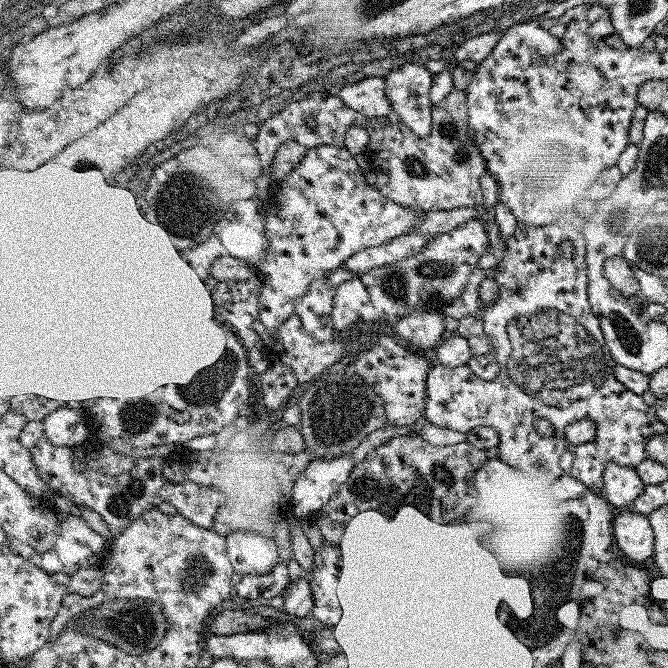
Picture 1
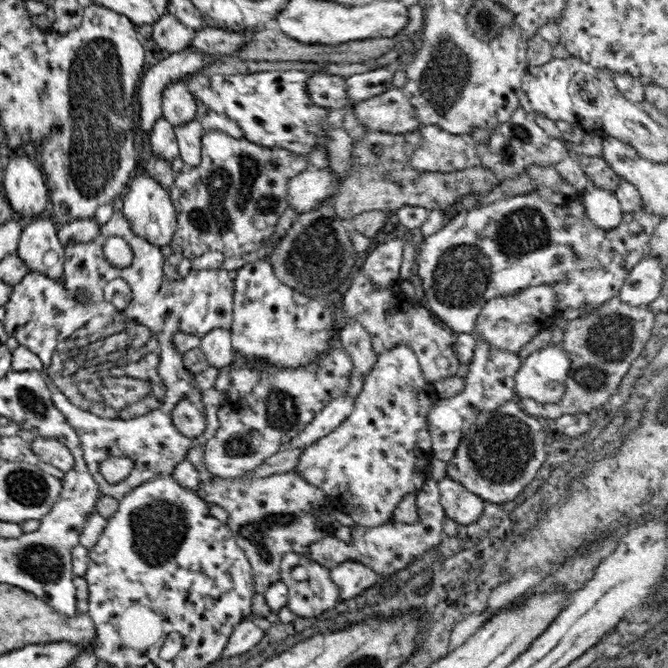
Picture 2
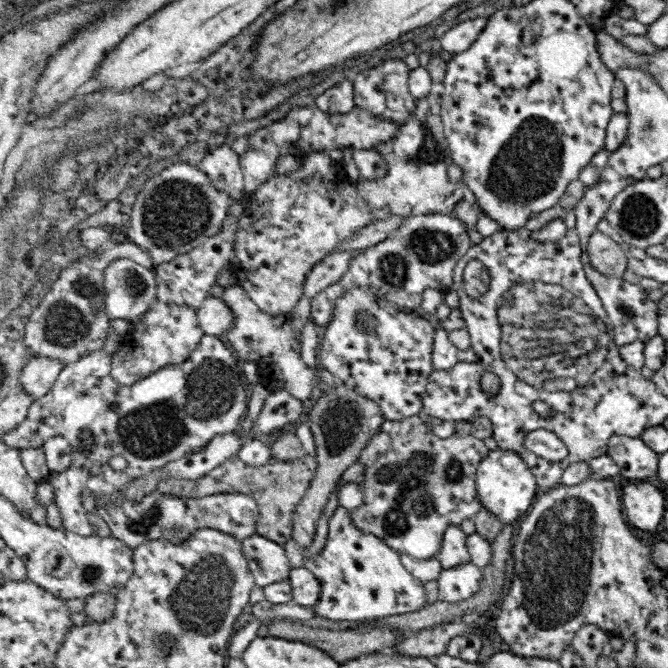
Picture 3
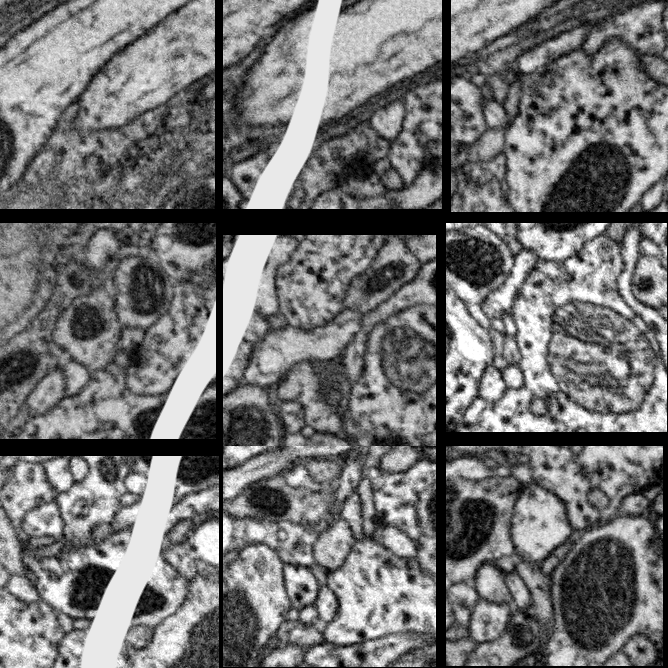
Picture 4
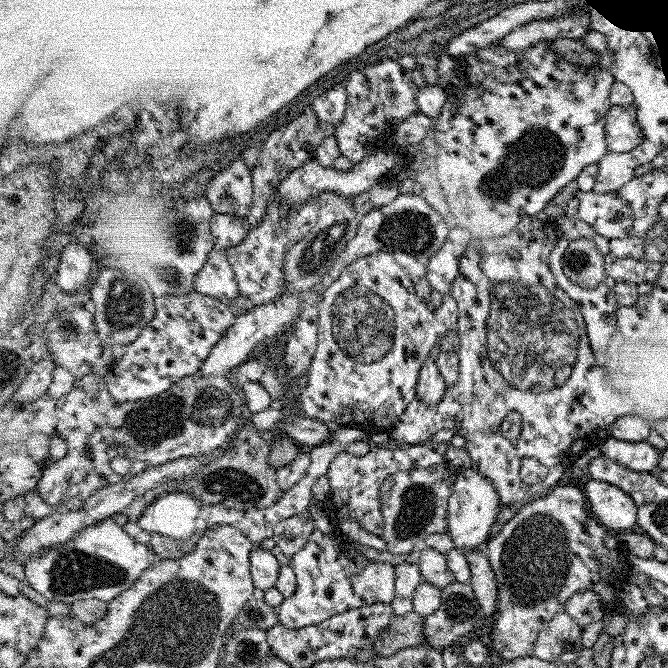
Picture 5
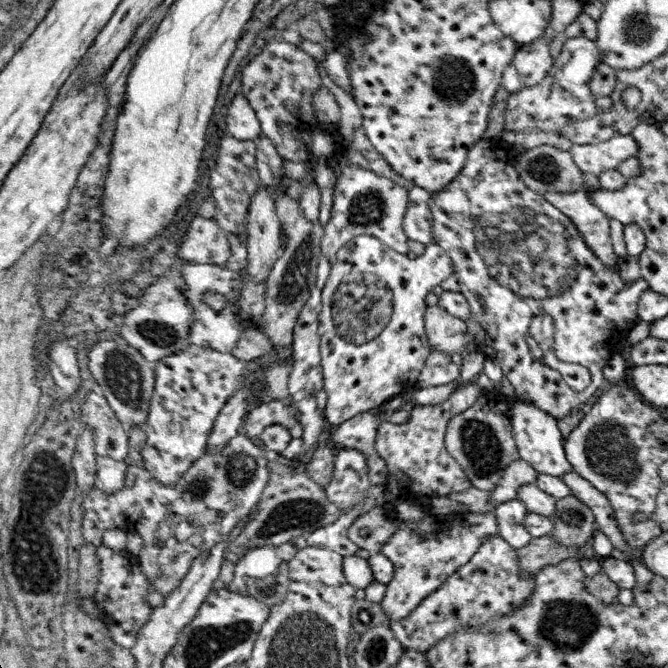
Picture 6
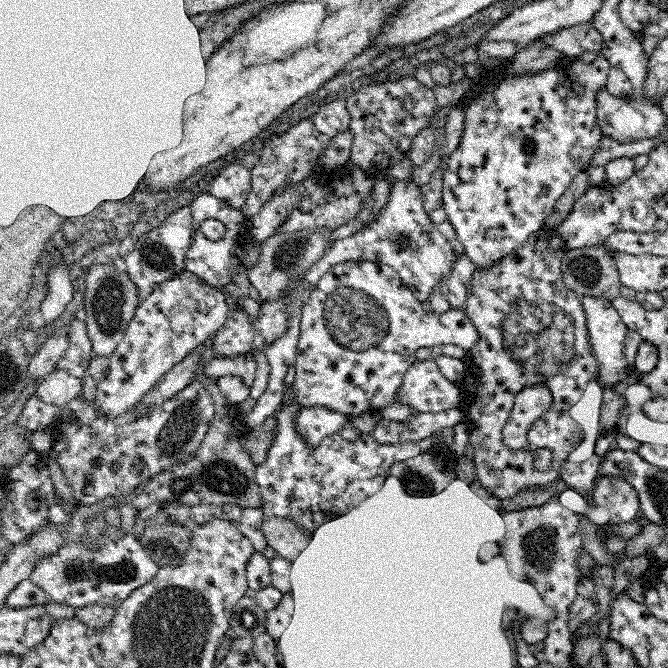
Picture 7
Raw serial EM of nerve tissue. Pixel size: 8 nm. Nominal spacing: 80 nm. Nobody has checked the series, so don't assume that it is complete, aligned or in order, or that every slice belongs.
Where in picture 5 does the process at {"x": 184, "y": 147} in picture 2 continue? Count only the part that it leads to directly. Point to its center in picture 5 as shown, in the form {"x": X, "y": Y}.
{"x": 434, "y": 564}

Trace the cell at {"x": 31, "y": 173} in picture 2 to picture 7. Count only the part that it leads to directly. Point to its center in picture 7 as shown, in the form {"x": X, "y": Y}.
{"x": 618, "y": 502}

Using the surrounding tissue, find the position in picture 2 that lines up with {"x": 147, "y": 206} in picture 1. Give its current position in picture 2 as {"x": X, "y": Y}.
{"x": 539, "y": 439}

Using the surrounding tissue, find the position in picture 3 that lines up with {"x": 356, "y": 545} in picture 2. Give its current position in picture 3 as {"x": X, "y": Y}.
{"x": 334, "y": 131}

